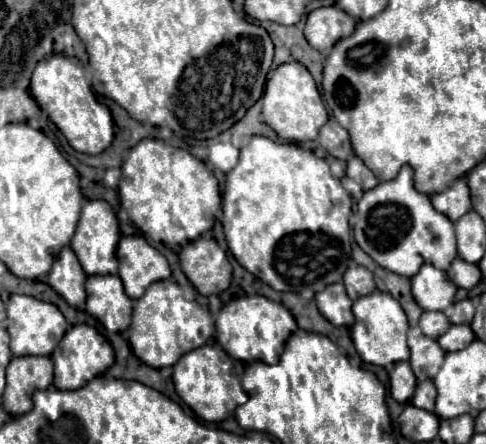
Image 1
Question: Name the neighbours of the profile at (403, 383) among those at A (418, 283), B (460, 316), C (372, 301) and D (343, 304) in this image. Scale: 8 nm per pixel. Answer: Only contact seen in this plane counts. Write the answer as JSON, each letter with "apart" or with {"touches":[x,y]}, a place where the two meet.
{"A":"apart","B":"apart","C":{"touches":[398,362]},"D":"apart"}

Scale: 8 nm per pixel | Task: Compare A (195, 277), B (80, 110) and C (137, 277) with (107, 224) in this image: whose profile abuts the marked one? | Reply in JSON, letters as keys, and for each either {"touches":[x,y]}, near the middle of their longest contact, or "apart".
{"A":"apart","B":"apart","C":{"touches":[116,255]}}

